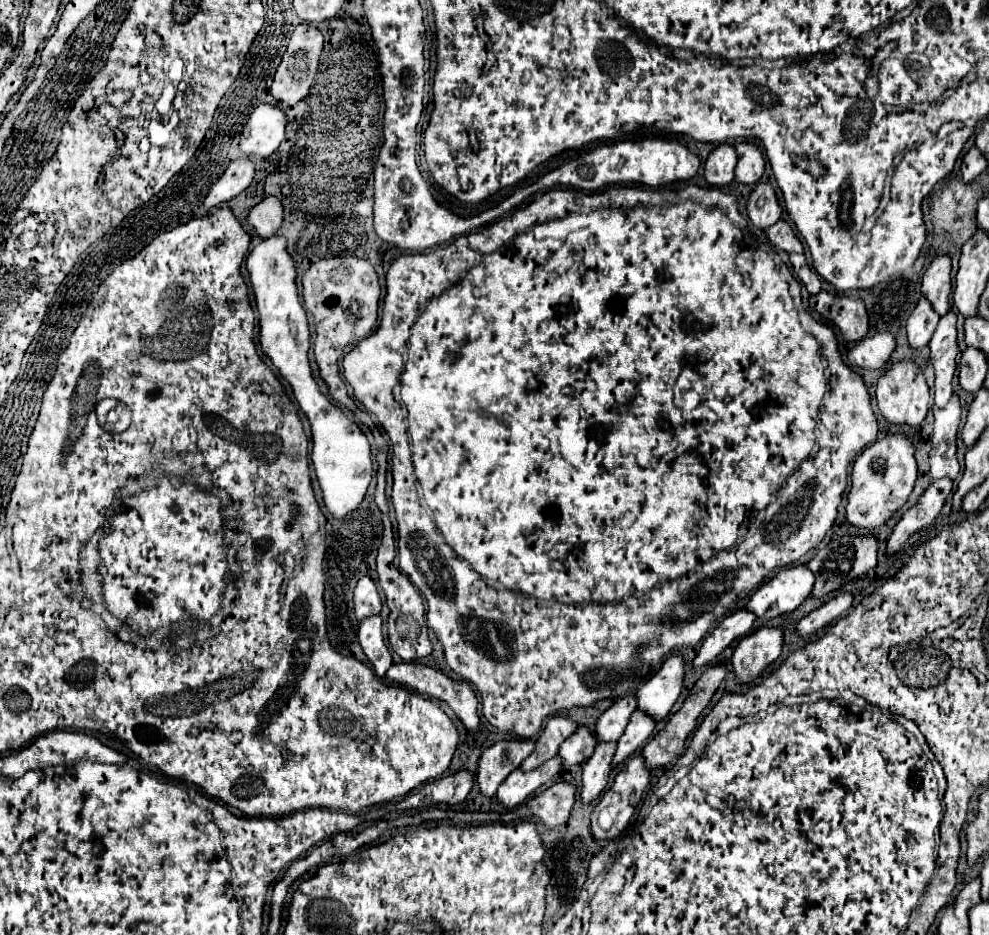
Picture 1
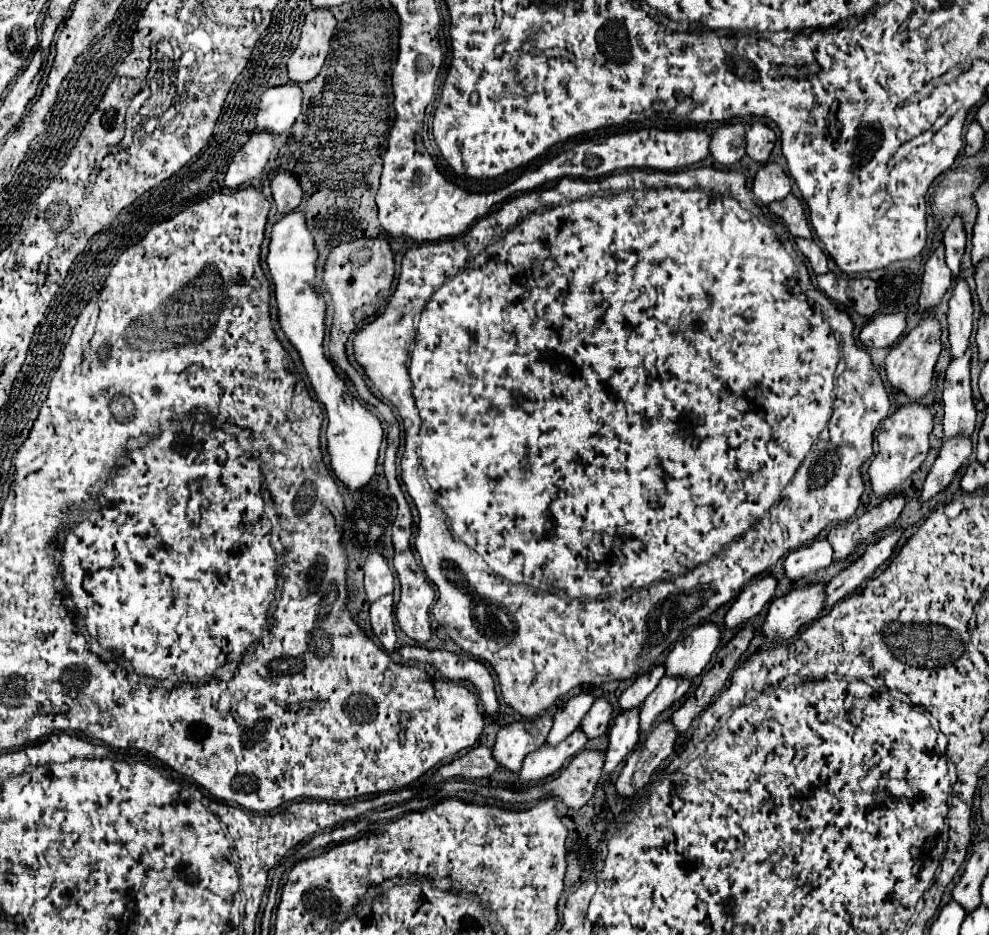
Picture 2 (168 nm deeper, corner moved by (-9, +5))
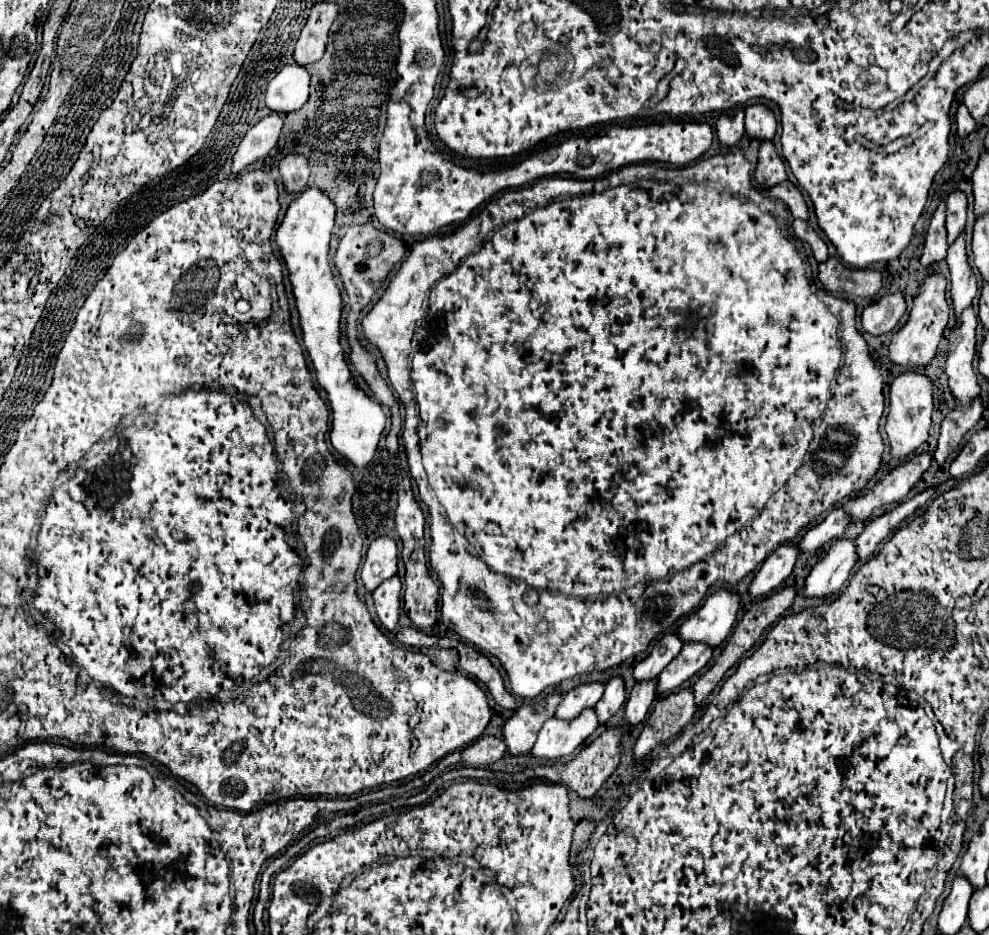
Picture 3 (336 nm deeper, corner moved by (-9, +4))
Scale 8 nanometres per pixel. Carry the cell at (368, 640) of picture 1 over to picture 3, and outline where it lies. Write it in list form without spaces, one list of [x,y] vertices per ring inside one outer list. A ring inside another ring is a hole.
[[[392,576],[392,578],[388,578],[388,582],[382,582],[372,592],[376,614],[378,614],[380,622],[390,632],[394,632],[396,626],[398,626],[398,616],[400,616],[400,590],[402,590],[400,578],[398,576]]]

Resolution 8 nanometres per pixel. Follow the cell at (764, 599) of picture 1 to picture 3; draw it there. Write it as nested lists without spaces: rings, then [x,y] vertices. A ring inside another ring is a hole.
[[[834,508],[832,512],[828,512],[828,516],[822,522],[812,526],[804,534],[804,538],[800,540],[800,550],[802,552],[816,552],[828,540],[840,538],[844,534],[846,526],[848,526],[848,512],[844,508]]]

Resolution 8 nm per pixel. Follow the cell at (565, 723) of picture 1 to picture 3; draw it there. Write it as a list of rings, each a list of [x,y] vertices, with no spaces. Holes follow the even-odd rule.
[[[588,682],[572,688],[558,704],[556,718],[560,720],[576,718],[576,714],[580,714],[584,708],[594,706],[602,694],[604,694],[604,682]]]

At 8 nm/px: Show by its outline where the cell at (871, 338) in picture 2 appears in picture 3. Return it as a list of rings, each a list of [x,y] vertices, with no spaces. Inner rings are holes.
[[[902,292],[894,294],[884,294],[876,302],[868,304],[862,312],[862,328],[874,336],[890,332],[900,316],[906,312],[906,302]]]

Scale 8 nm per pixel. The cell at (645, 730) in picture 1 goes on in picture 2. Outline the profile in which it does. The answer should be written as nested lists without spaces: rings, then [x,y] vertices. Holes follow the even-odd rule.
[[[664,677],[660,685],[654,689],[654,693],[648,695],[648,701],[644,701],[640,709],[640,733],[646,733],[648,729],[652,729],[656,717],[662,711],[670,709],[674,703],[678,703],[688,693],[688,689],[690,689],[690,681]]]

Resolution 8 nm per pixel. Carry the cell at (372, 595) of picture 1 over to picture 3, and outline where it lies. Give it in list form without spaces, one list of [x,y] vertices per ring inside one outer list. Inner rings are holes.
[[[380,536],[376,538],[368,552],[366,552],[366,560],[362,566],[362,582],[366,586],[368,592],[372,592],[378,584],[382,584],[386,578],[396,574],[398,566],[398,546],[396,540],[388,538],[388,536]]]

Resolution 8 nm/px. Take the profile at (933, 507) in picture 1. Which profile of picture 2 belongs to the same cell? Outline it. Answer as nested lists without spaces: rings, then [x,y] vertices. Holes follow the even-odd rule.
[[[962,437],[946,439],[946,443],[940,449],[938,459],[934,461],[934,465],[932,465],[928,477],[926,477],[920,501],[926,503],[926,501],[934,499],[938,493],[946,491],[952,485],[958,469],[970,457],[970,453],[972,453],[970,439],[962,439]]]

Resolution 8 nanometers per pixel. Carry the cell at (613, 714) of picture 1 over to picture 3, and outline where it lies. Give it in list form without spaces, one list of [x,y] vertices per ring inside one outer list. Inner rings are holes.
[[[676,632],[664,634],[654,644],[650,656],[634,666],[634,678],[638,682],[640,680],[648,680],[648,678],[656,678],[676,658],[680,648],[682,648],[682,642],[680,642],[680,636]]]

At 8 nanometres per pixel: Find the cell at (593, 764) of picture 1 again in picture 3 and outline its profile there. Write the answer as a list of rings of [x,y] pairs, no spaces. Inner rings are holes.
[[[636,682],[626,702],[626,722],[636,726],[642,720],[646,720],[654,702],[656,702],[656,682]]]

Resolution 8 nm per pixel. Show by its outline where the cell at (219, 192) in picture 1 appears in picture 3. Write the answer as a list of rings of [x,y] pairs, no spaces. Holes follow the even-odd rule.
[[[268,114],[256,126],[252,126],[246,132],[246,136],[242,138],[242,142],[234,154],[232,172],[238,174],[242,168],[250,166],[254,160],[264,158],[276,146],[282,126],[284,126],[284,122],[282,122],[280,114]]]

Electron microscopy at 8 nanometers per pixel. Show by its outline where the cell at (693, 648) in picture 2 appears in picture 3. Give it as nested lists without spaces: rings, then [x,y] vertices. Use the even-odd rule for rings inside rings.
[[[718,588],[704,600],[704,604],[696,612],[688,614],[682,620],[678,628],[680,638],[684,642],[708,642],[712,648],[720,646],[736,622],[738,606],[740,594],[736,590]]]

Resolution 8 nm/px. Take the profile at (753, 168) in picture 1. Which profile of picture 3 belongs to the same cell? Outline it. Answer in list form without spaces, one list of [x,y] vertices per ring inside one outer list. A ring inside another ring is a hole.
[[[764,104],[746,106],[746,132],[758,140],[772,140],[776,132],[776,116]]]

